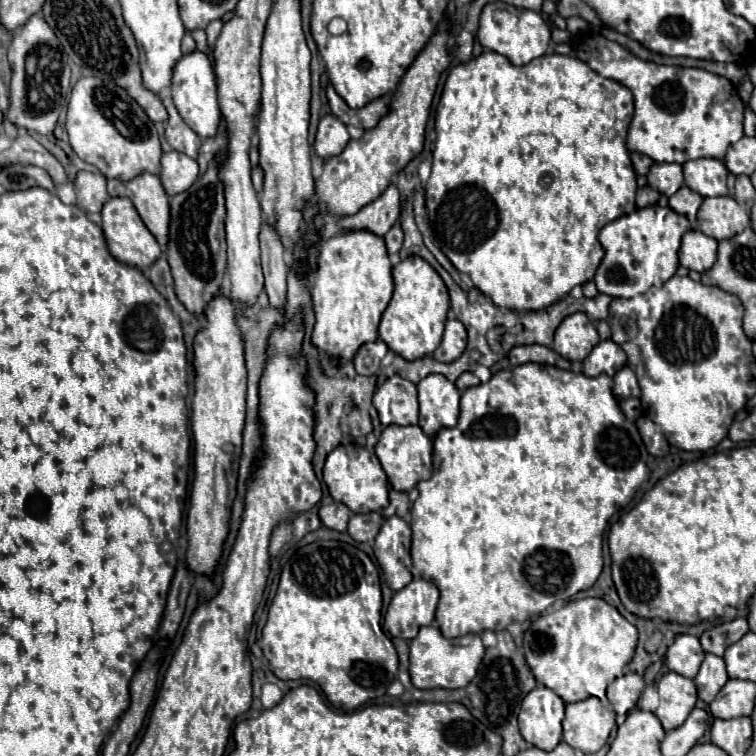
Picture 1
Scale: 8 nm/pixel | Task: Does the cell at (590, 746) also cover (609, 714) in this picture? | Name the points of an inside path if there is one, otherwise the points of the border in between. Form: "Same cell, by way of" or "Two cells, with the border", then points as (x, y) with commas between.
Same cell, by way of (597, 728)

